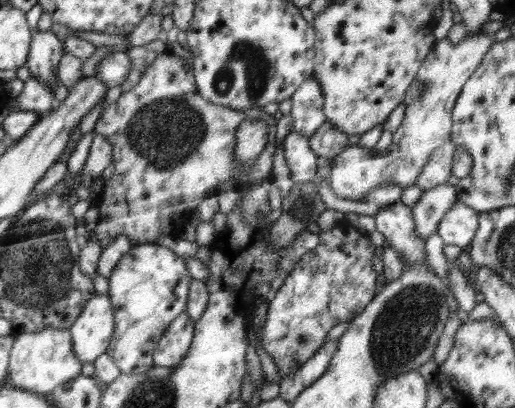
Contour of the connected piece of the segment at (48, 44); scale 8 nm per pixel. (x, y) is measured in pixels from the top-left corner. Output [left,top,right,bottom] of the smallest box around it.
[24,28,64,89]

